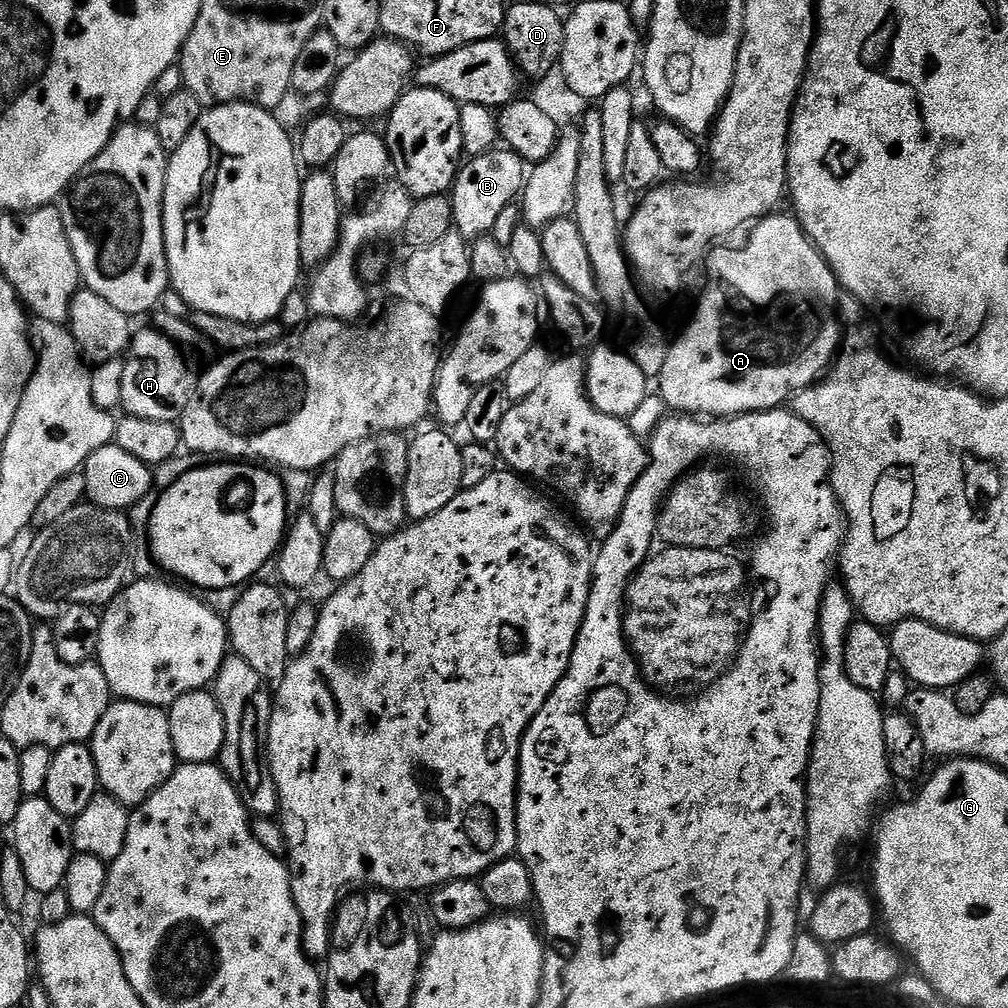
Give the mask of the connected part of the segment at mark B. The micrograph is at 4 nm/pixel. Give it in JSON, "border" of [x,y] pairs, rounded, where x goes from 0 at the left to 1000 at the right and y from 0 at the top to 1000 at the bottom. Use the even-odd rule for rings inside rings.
{"border":[[[489,149],[478,153],[469,154],[468,160],[461,162],[457,166],[456,173],[452,177],[452,182],[446,188],[446,201],[448,204],[448,220],[451,229],[461,236],[475,236],[483,234],[488,229],[490,220],[494,220],[494,212],[502,208],[504,202],[509,201],[519,191],[522,178],[522,160],[514,152],[507,149]]]}

